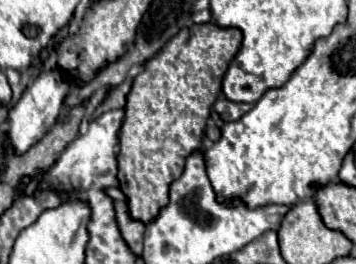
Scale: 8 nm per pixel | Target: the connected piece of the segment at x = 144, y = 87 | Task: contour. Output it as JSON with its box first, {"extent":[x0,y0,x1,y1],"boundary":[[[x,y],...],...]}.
{"extent":[118,23,242,225],"boundary":[[[214,23],[192,25],[172,37],[166,47],[134,77],[120,129],[118,181],[128,197],[128,211],[144,225],[168,205],[170,185],[182,171],[186,157],[202,147],[206,121],[222,91],[222,77],[242,43],[238,29],[220,29]]]}

